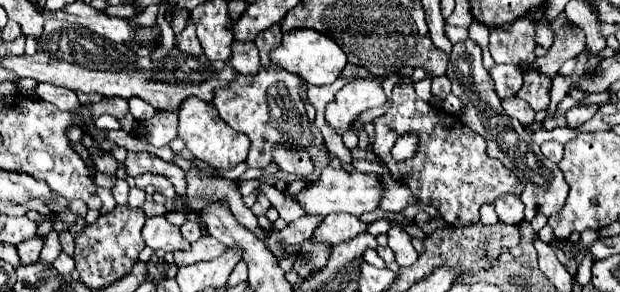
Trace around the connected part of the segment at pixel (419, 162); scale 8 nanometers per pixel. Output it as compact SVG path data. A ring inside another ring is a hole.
M415 108L405 122L373 122L375 140L373 152L387 164L391 176L405 178L405 184L419 198L419 204L433 204L441 210L443 220L455 226L471 226L479 222L479 208L493 204L501 194L521 194L523 184L499 160L487 156L487 144L479 134L467 130L461 120L441 108ZM415 130L419 134L419 152L415 158L395 162L391 148L397 136Z

